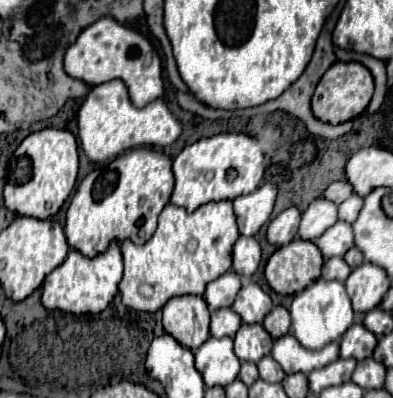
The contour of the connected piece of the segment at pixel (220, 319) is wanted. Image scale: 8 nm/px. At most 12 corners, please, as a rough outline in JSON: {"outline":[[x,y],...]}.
{"outline":[[228,310],[210,314],[210,334],[214,338],[234,338],[240,316]]}

